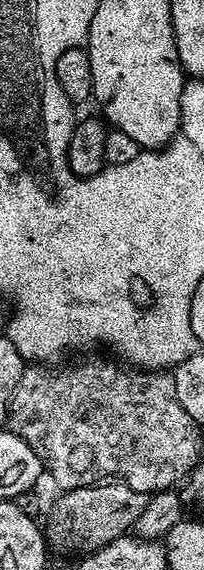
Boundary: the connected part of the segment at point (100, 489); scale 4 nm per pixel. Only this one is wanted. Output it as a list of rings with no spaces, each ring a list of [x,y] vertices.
[[[121,481],[69,488],[61,492],[48,509],[44,534],[53,548],[54,546],[62,549],[81,547],[84,553],[96,551],[110,544],[112,540],[131,532],[136,518],[140,517],[148,503],[149,496],[145,492],[134,490]]]

